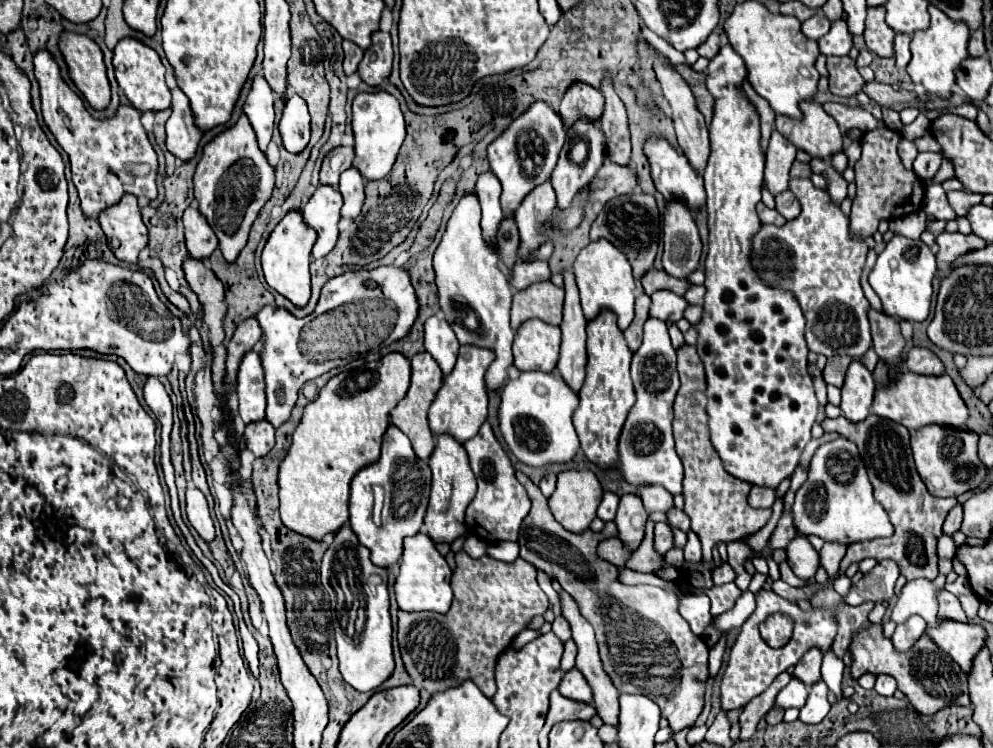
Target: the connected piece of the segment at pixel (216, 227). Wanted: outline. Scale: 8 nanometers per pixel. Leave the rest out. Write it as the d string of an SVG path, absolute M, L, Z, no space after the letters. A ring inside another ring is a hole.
M240 114L238 122L232 128L222 130L204 146L202 158L194 172L194 194L198 208L218 236L220 250L228 262L236 260L236 256L244 248L252 222L274 190L274 180L276 170L260 150L256 132L250 126L246 114Z

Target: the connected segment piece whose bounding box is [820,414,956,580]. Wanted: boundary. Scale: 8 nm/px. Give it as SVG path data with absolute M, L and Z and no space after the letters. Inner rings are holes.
M870 414L862 422L852 422L846 416L838 418L824 418L820 422L824 432L838 432L844 438L856 442L862 462L868 470L870 482L874 486L874 498L882 508L888 512L890 522L894 524L894 534L890 538L876 538L876 540L864 540L854 542L848 546L846 556L840 562L840 570L836 578L842 578L846 568L852 562L860 562L864 558L874 558L878 562L882 560L894 560L900 568L900 574L908 580L916 578L928 578L934 580L938 576L938 556L936 556L936 544L942 534L942 524L948 516L948 512L956 506L956 498L936 498L930 496L926 490L920 474L916 472L912 448L910 448L910 432L902 424L896 424L888 418L880 418Z

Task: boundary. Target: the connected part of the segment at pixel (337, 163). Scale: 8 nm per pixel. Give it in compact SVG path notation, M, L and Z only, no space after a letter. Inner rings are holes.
M338 146L332 152L324 156L322 170L320 170L320 182L328 186L338 186L338 178L344 170L352 166L354 160L354 148L352 146Z

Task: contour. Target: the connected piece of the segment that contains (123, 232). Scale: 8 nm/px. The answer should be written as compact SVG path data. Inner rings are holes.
M126 194L118 204L114 204L112 208L106 208L98 218L98 222L116 258L128 264L136 264L138 254L148 244L148 232L142 222L138 198L132 194Z

